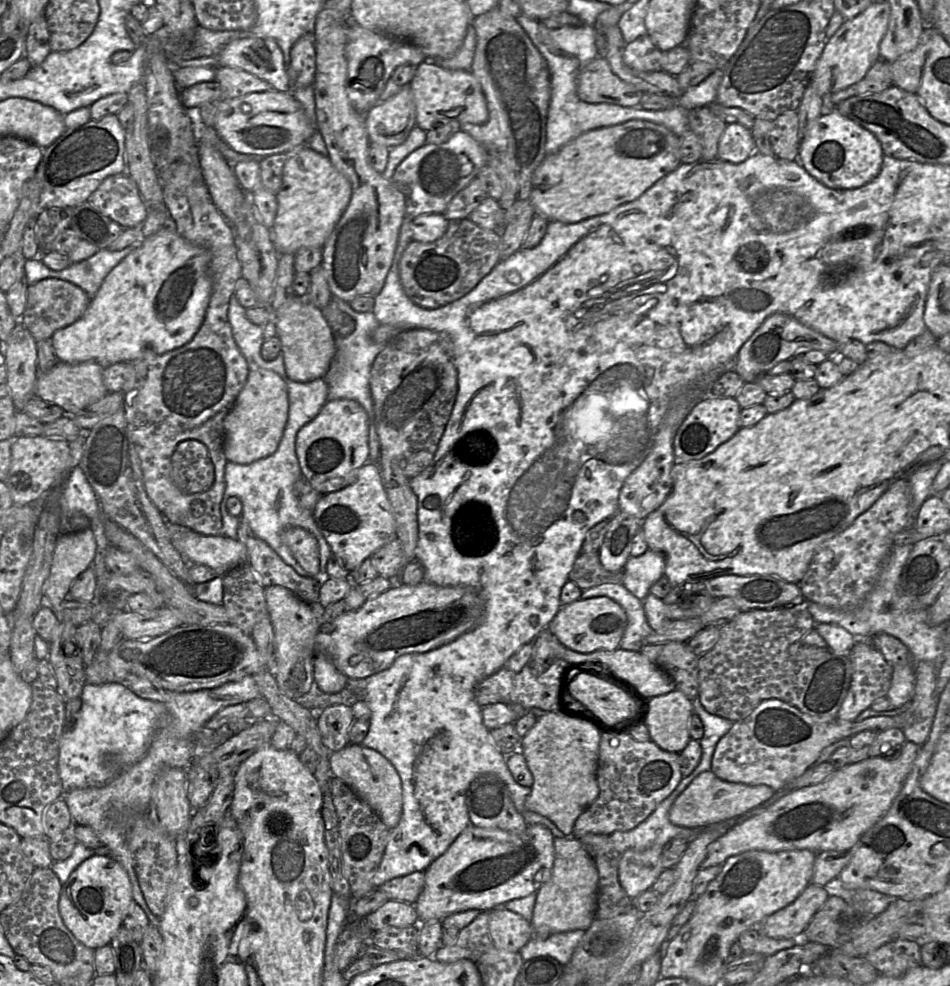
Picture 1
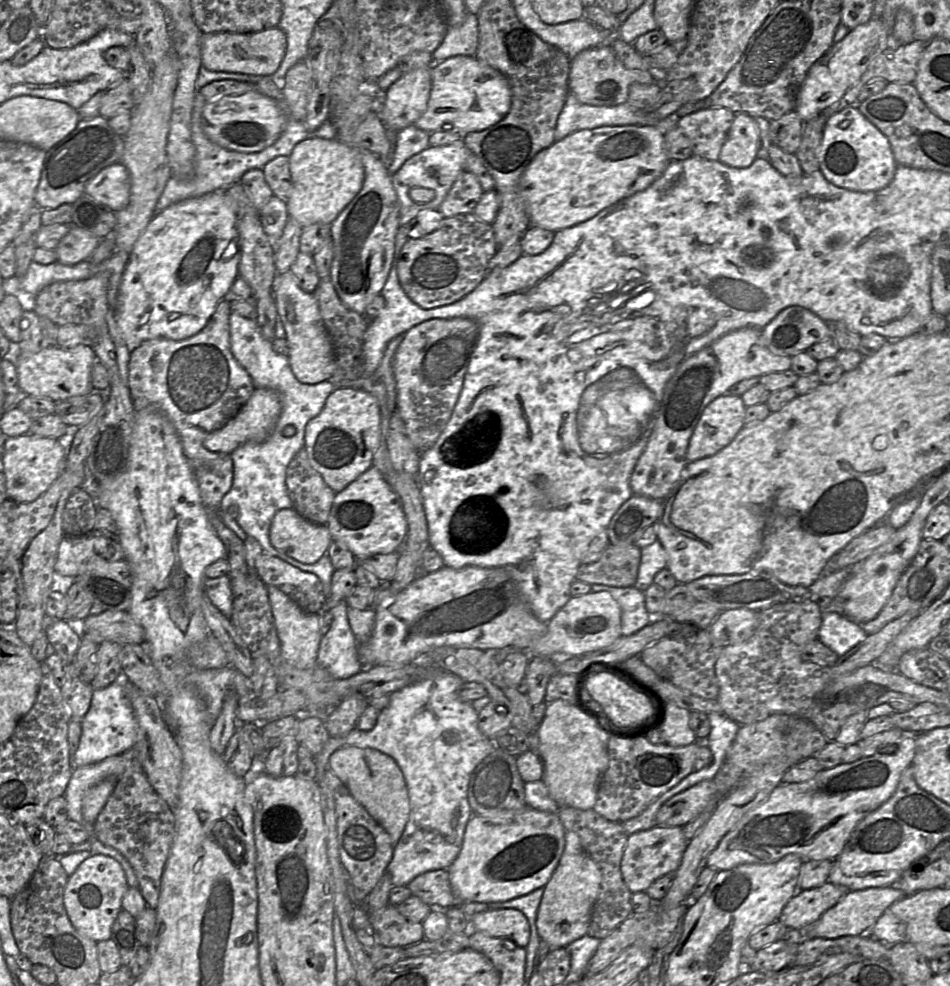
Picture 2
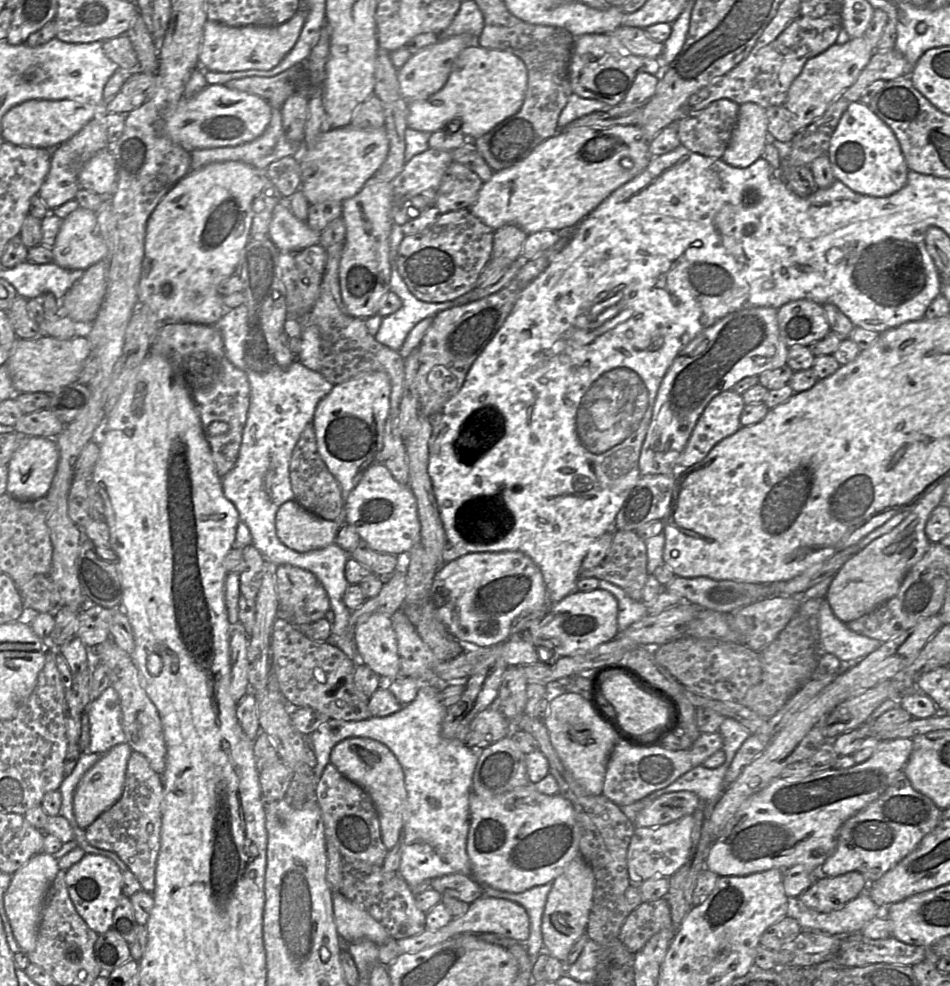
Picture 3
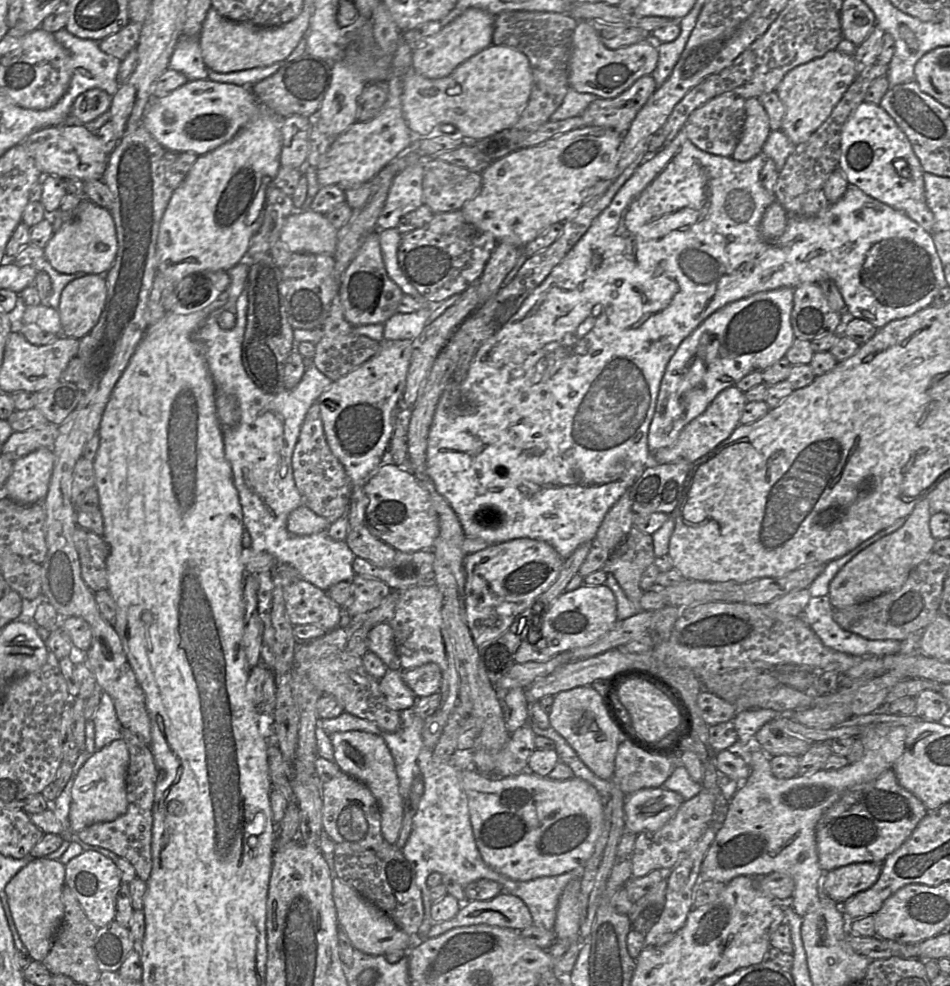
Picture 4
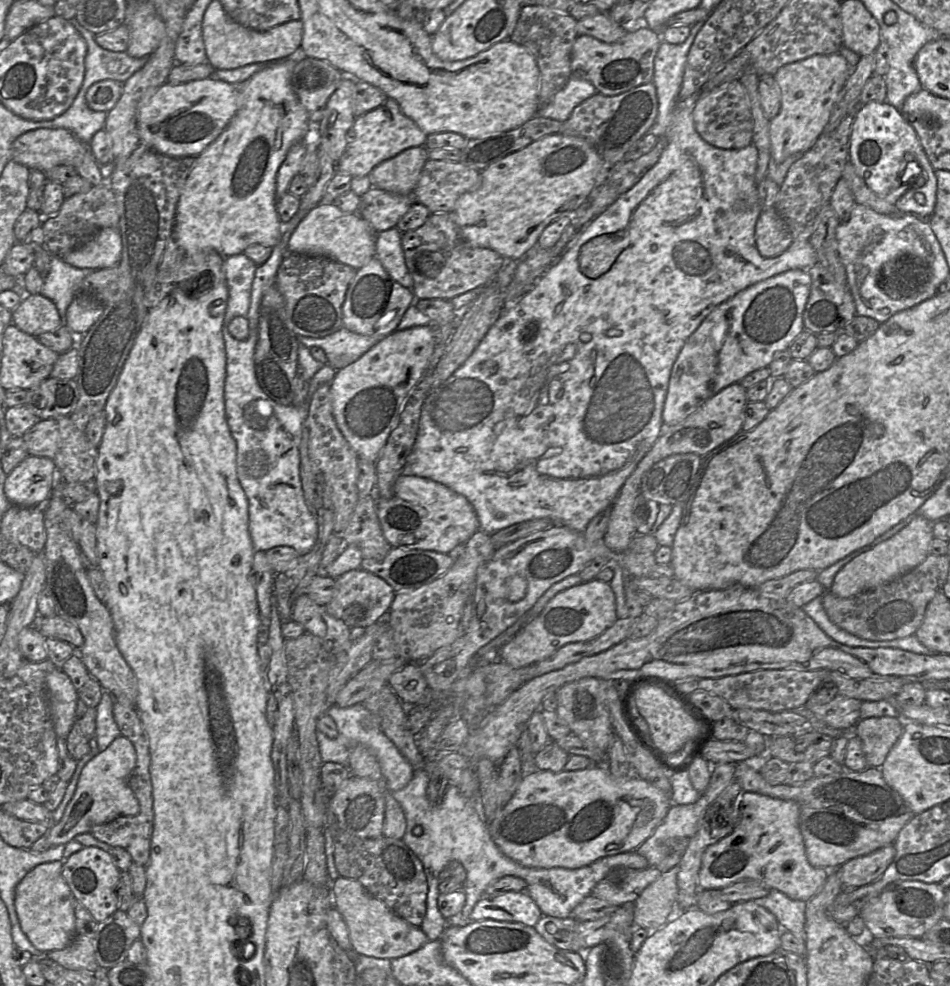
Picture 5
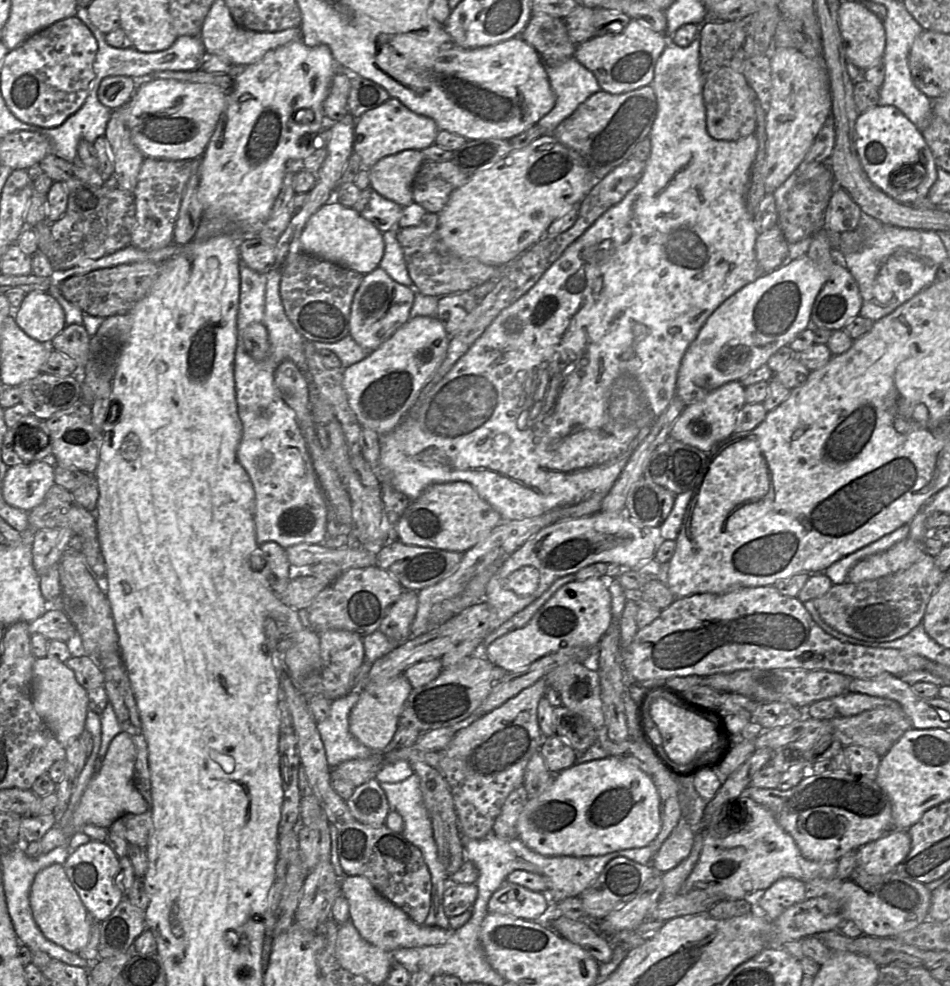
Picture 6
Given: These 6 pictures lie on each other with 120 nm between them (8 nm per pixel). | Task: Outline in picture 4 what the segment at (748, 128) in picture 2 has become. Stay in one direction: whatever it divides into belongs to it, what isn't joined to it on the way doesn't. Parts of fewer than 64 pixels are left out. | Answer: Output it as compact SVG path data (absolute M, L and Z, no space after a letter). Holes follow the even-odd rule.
M758 98L746 99L745 111L744 128L732 155L732 158L741 162L762 153L771 132L768 114Z

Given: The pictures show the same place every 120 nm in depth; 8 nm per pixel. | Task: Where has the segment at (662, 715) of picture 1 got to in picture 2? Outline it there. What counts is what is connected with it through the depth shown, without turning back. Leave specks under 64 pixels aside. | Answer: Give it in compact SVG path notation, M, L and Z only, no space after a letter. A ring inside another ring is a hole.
M667 701L665 720L660 729L669 746L687 746L697 741L690 727L690 711L671 701Z

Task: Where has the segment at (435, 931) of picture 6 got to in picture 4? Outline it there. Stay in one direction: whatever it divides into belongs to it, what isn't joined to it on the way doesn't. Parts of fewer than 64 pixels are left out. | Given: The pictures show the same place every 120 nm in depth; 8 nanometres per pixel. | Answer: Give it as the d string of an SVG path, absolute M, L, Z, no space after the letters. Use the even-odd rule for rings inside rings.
M337 876L333 878L333 899L340 927L346 932L354 948L370 955L385 955L396 950L404 950L408 956L413 948L424 939L411 936L401 930L380 908L364 899L354 888Z

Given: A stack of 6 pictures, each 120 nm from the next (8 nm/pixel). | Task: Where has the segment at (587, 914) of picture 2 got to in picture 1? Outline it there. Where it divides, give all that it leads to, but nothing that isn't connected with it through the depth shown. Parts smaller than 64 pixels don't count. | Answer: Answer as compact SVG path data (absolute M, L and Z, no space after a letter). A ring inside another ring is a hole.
M572 836L555 838L552 875L536 893L533 927L546 926L551 933L586 931L596 918L598 881L597 868L580 840Z

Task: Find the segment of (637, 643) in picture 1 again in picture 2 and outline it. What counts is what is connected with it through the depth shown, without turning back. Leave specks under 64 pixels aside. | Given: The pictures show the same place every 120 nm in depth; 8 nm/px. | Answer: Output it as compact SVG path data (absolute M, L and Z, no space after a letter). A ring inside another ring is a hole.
M591 585L592 592L609 592L621 608L621 634L629 636L651 623L653 617L645 606L644 592L634 586Z

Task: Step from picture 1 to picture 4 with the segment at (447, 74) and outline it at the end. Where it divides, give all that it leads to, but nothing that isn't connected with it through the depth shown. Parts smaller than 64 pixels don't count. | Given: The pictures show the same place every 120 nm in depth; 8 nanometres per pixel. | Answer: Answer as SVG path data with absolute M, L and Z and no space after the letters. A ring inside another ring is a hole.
M492 44L446 77L430 79L414 70L406 74L402 92L403 117L419 138L436 132L477 141L512 128L526 106L531 90L532 69L527 56L513 48Z

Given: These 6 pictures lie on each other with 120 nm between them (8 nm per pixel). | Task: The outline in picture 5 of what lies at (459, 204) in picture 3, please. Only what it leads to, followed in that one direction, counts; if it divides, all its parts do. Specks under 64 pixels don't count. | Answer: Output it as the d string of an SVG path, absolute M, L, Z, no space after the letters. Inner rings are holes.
M428 159L413 191L415 202L423 204L430 213L452 212L458 198L473 191L481 183L481 171L474 170L460 162Z

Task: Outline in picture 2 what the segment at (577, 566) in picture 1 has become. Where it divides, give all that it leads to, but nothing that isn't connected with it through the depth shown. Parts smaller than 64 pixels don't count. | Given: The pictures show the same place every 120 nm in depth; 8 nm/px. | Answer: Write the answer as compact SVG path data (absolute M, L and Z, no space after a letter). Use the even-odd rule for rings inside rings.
M609 544L601 557L593 563L582 563L576 579L613 587L634 586L641 561L641 548L636 544L616 546Z

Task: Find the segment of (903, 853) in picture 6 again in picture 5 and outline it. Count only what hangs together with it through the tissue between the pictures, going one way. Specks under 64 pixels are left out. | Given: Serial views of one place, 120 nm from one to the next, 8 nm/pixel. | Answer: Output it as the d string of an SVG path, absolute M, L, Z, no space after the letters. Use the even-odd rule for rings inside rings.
M889 844L845 862L837 868L842 890L862 887L880 878L893 861L895 853L894 844Z

